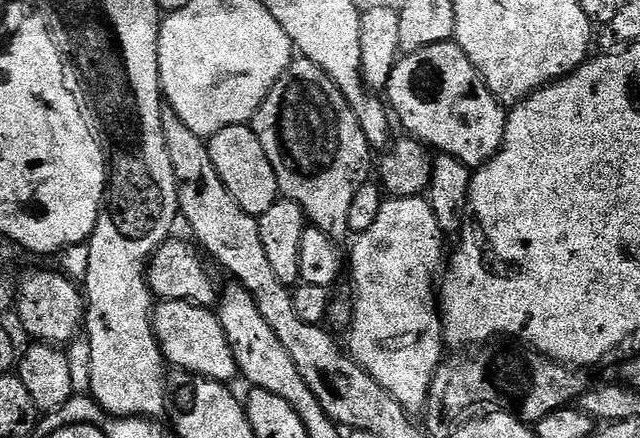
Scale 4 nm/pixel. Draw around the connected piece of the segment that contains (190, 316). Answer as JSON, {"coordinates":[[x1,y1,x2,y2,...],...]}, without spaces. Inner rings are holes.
{"coordinates":[[158,300,153,310,153,330,161,353,170,366,178,365,186,369,186,374,222,383,232,382,232,377,238,376,235,355,212,308,193,305,189,301]]}

